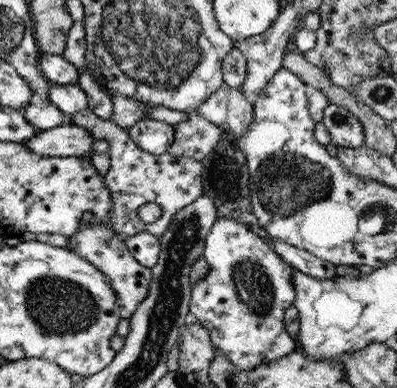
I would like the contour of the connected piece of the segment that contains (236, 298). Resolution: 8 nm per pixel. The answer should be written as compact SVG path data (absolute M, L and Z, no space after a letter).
M219 218L205 235L201 255L208 264L208 272L201 281L190 285L188 312L190 318L209 331L213 349L223 354L236 370L250 370L294 351L296 346L283 325L283 312L291 306L295 296L291 267L274 253L268 242L237 221Z

